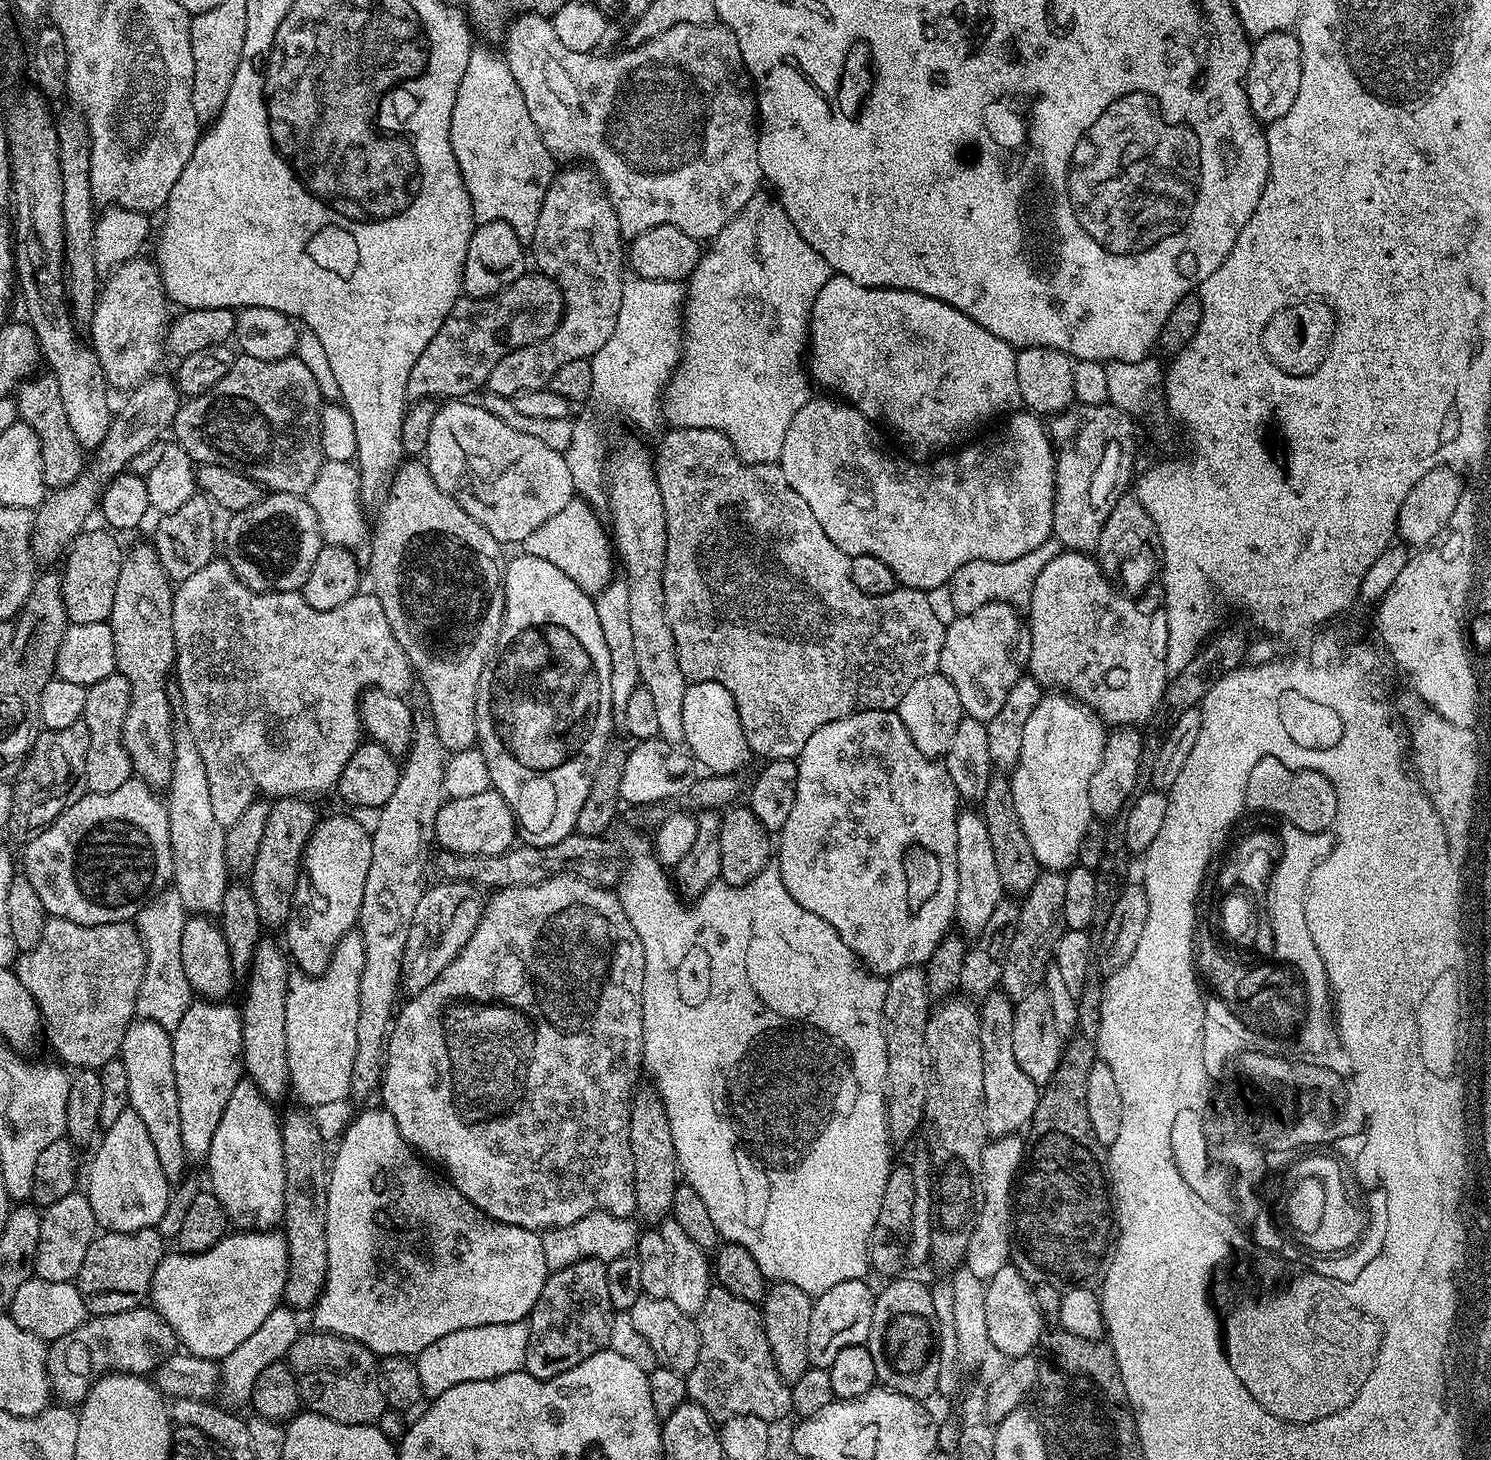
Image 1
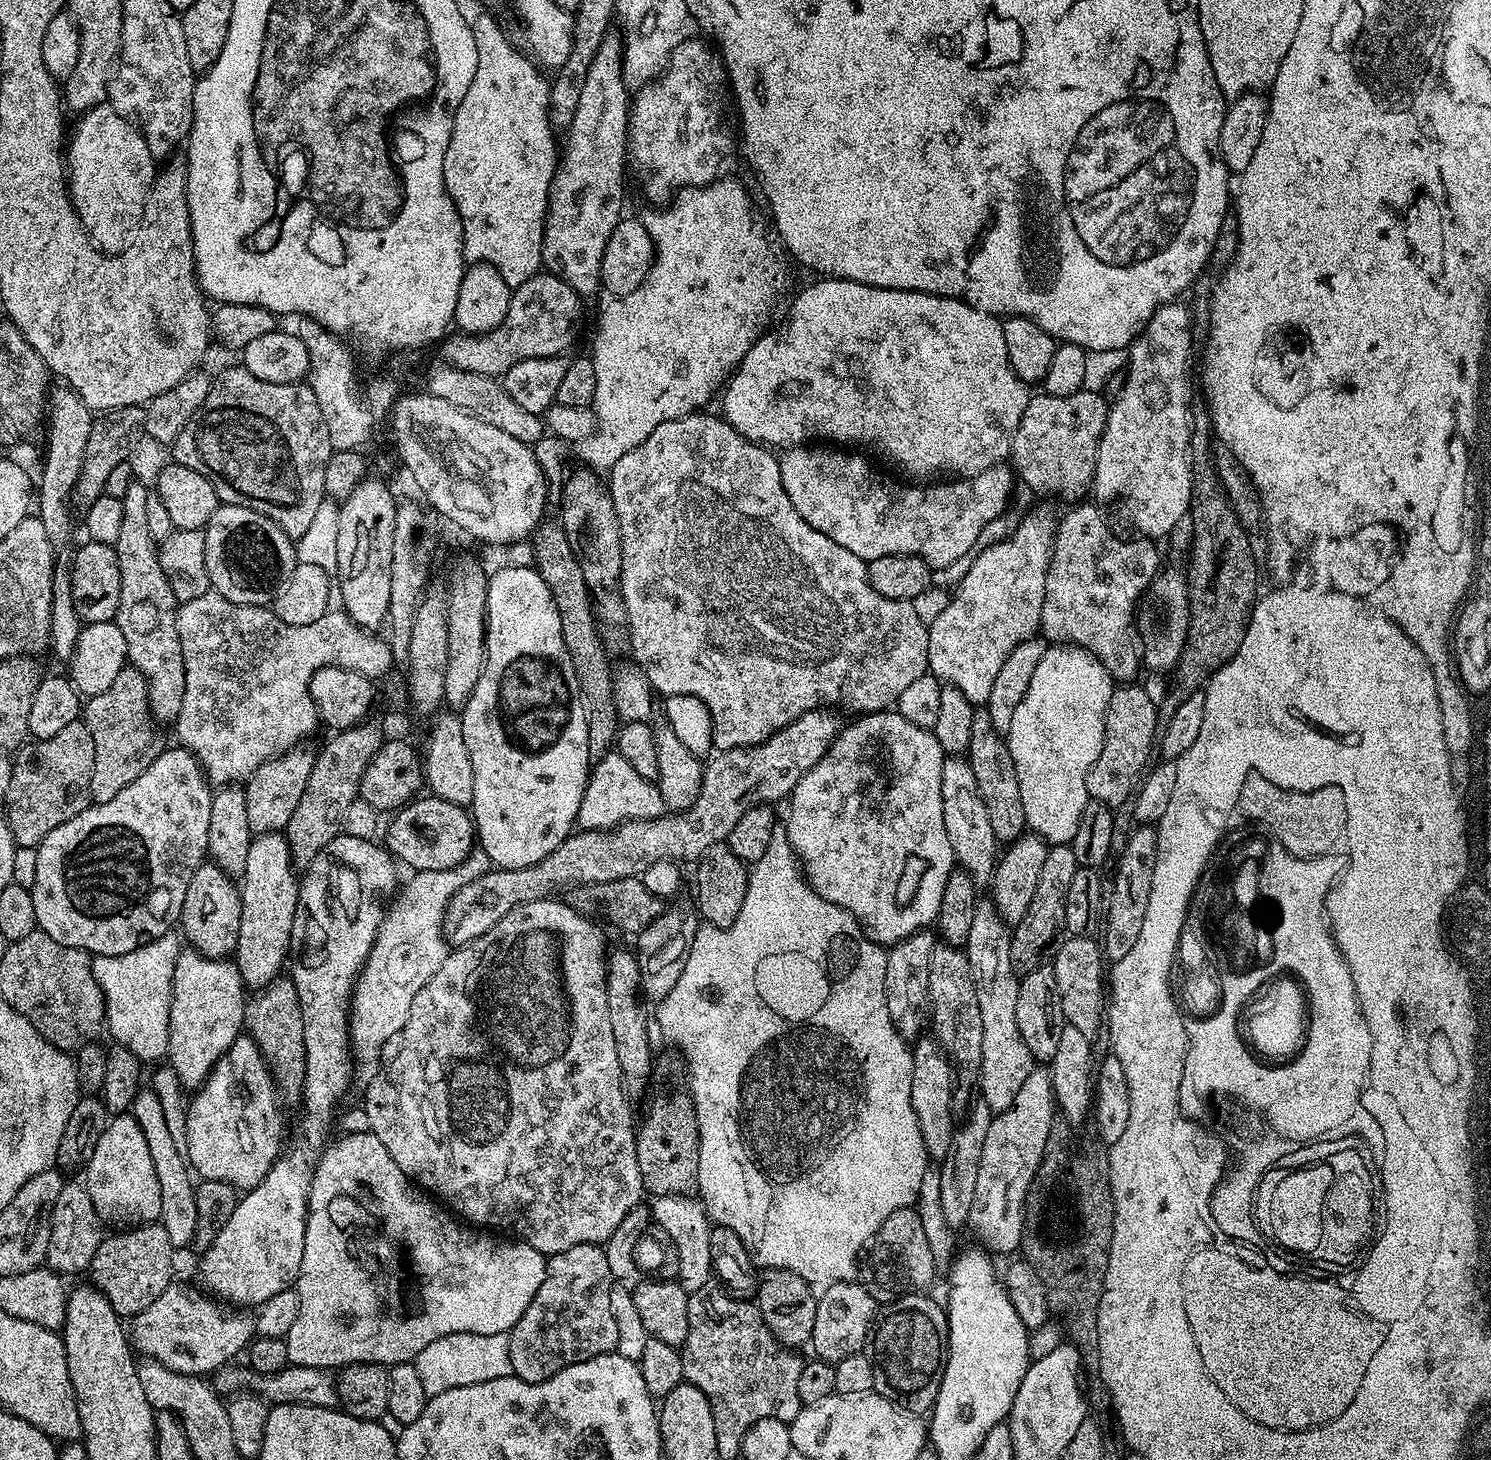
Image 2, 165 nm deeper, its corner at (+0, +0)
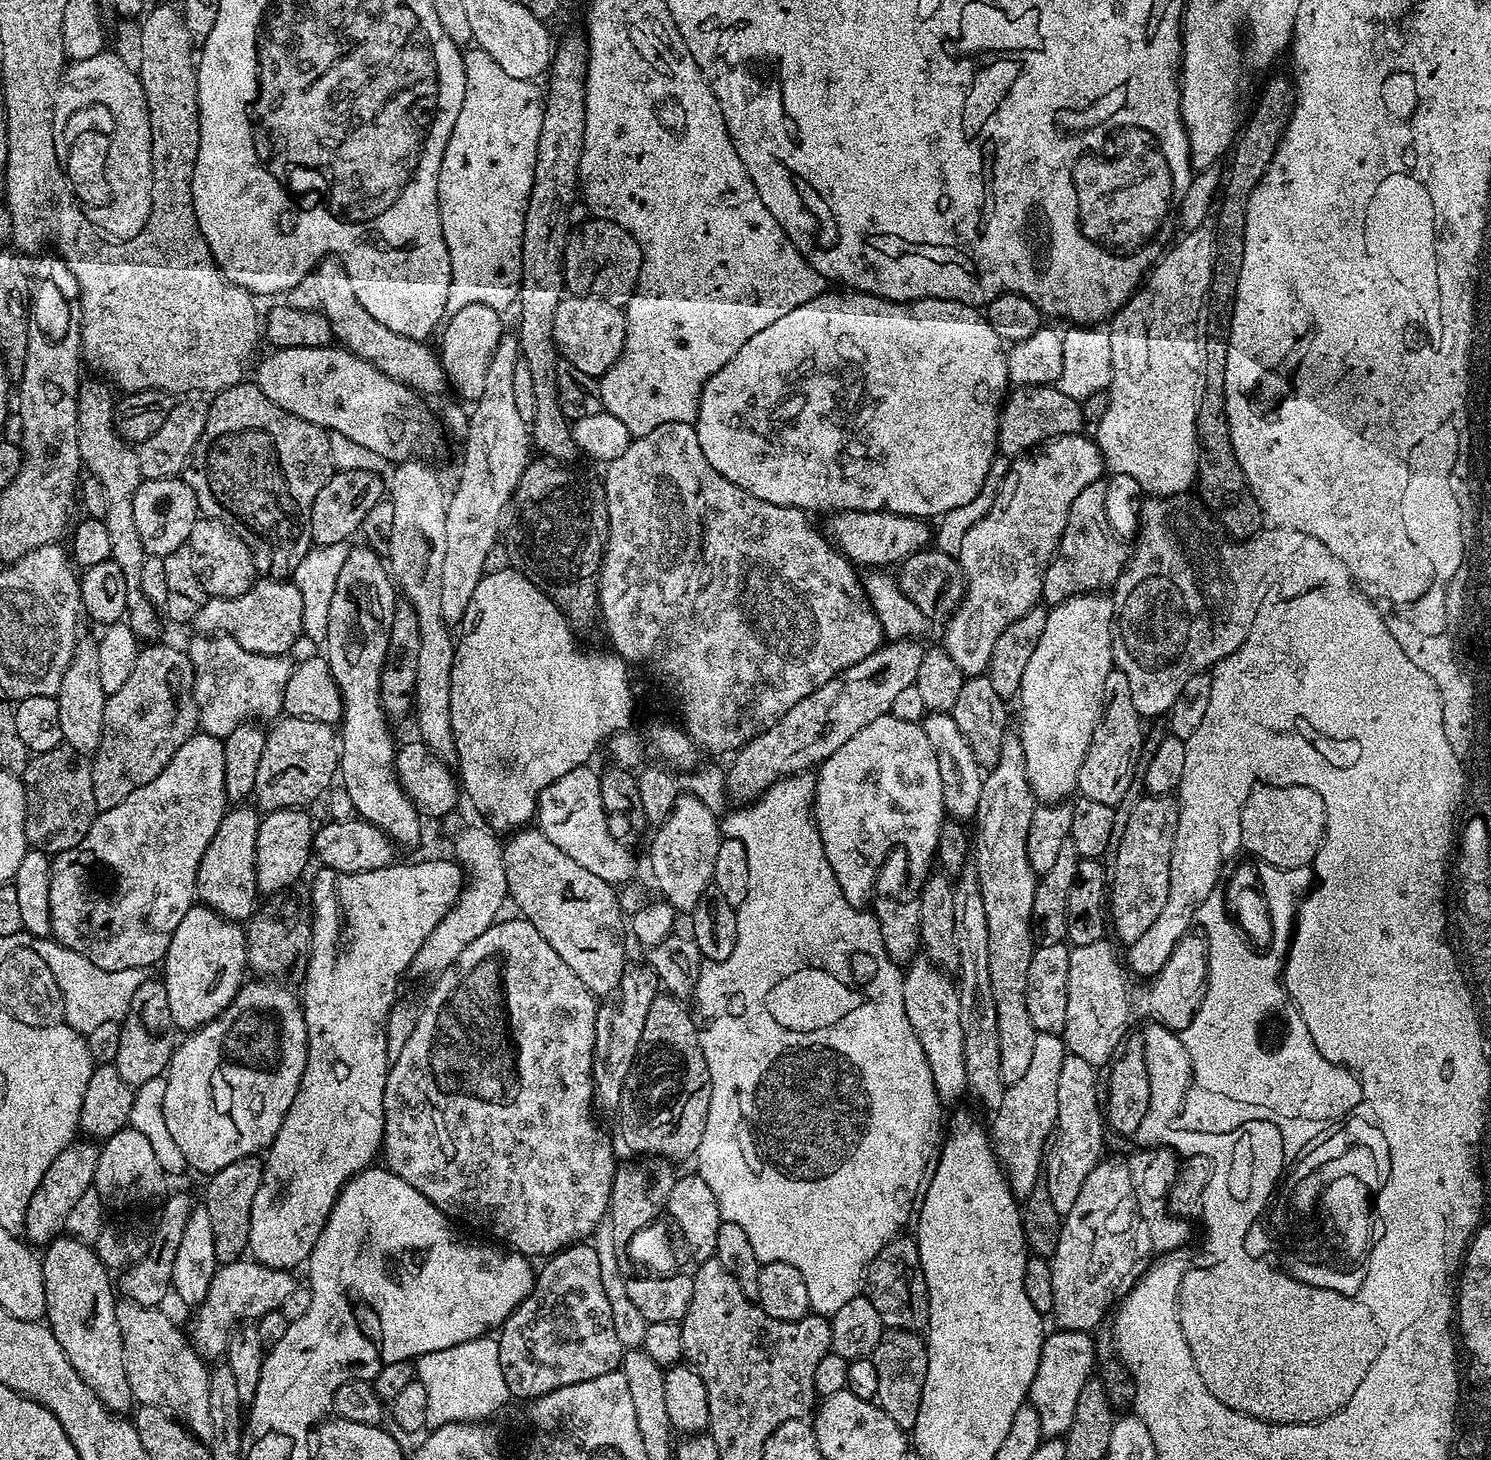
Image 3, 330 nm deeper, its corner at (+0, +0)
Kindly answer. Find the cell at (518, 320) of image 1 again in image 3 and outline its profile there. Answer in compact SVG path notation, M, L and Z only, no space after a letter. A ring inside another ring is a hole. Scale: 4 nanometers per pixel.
M568 294L558 306L558 314L554 314L554 342L557 352L570 366L582 370L582 374L590 374L597 378L604 376L606 370L610 370L610 366L614 366L618 362L624 349L627 333L628 327L624 317L624 308L619 304L606 302L602 298Z

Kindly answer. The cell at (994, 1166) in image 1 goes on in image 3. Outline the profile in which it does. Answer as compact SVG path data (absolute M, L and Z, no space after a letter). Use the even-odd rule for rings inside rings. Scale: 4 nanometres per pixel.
M1039 1033L1034 1038L1034 1058L1020 1081L1007 1085L1001 1105L990 1123L992 1150L1004 1169L1004 1179L1017 1201L1023 1202L1042 1180L1042 1161L1058 1118L1057 1085L1066 1055L1064 1041L1054 1034Z

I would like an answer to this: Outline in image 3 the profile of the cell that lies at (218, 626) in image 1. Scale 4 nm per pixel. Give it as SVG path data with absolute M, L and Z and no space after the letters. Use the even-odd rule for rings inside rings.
M196 634L186 645L194 666L194 698L200 728L211 736L234 734L239 724L272 722L284 712L284 691L294 664L287 655L263 656L242 650L234 638L223 634Z

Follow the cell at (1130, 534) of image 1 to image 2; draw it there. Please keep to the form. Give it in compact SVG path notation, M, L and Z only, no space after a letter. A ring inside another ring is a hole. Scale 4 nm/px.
M1169 302L1167 304L1162 304L1160 309L1148 320L1148 323L1141 328L1136 339L1132 341L1130 347L1127 349L1128 363L1126 371L1123 373L1122 383L1118 388L1120 393L1117 394L1116 401L1114 399L1111 401L1108 409L1104 433L1100 439L1100 445L1096 448L1096 469L1092 475L1092 483L1090 485L1091 491L1096 491L1104 500L1112 500L1115 496L1120 500L1124 500L1125 510L1132 515L1132 520L1136 523L1137 530L1140 531L1137 533L1143 534L1148 538L1161 538L1160 536L1166 535L1183 516L1185 519L1185 517L1189 515L1192 507L1192 466L1190 463L1189 444L1192 440L1190 401L1194 396L1194 388L1193 385L1192 388L1188 385L1188 359L1192 356L1192 346L1194 346L1194 339L1192 336L1193 313L1190 311L1187 303L1186 305L1180 303L1181 302Z

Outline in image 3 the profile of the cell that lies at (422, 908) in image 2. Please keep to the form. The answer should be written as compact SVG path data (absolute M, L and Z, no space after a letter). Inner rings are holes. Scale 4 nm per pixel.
M479 823L471 824L461 828L460 833L454 837L456 844L454 859L464 869L466 877L460 899L446 914L446 918L438 922L434 934L430 934L426 942L422 942L422 950L414 954L411 975L431 977L433 973L443 972L452 965L454 958L458 958L458 954L462 954L462 950L466 950L466 946L470 946L470 942L474 942L474 938L478 938L478 934L482 934L492 924L497 923L501 915L499 912L503 910L508 900L504 849L501 841L491 828L481 826Z

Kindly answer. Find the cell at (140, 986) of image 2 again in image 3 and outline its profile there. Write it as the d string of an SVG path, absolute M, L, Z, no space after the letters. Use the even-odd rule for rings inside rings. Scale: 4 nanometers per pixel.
M24 934L19 937L18 942L21 947L34 949L46 962L63 998L65 1023L84 1036L101 1023L123 1021L132 1008L135 991L148 978L147 971L142 968L120 971L102 970L101 967L94 966L88 958L84 958L68 947L62 947L54 938L48 936Z

